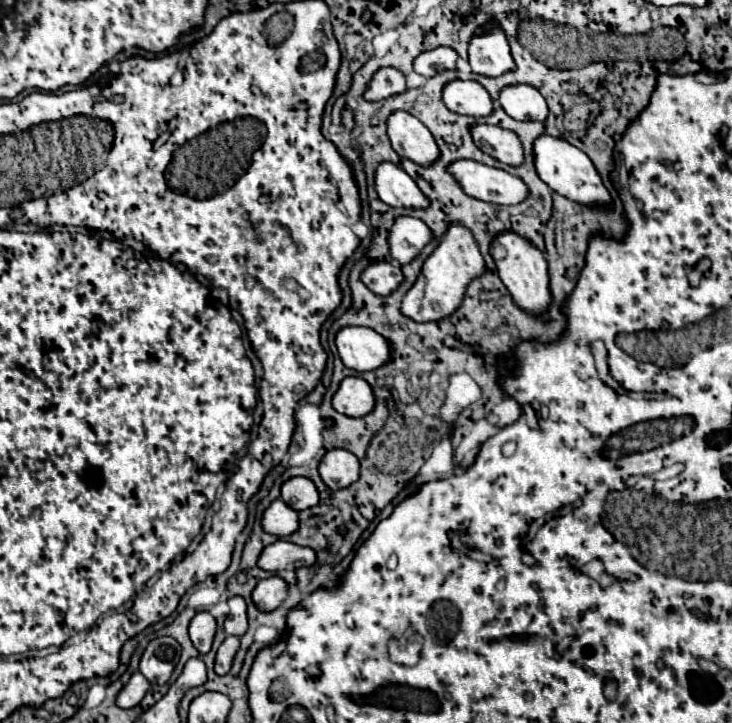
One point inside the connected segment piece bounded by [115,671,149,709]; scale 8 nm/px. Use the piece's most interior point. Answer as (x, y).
(131, 695)

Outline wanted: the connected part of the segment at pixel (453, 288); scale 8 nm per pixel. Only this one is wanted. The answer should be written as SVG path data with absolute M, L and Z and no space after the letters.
M449 223L441 243L435 251L423 261L417 281L405 293L401 303L401 313L413 321L439 321L451 315L463 301L465 287L471 279L479 277L485 271L485 261L479 253L479 247L473 239L473 233L463 225Z

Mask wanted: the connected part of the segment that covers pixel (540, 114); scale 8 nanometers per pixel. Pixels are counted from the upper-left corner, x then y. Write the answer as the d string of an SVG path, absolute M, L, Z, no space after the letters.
M507 85L499 93L499 103L507 115L519 121L543 121L547 103L531 85Z

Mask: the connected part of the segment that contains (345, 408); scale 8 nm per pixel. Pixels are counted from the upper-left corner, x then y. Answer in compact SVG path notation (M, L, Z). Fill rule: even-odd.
M345 377L335 391L331 405L337 413L347 417L363 417L375 405L375 395L369 383L361 377Z

